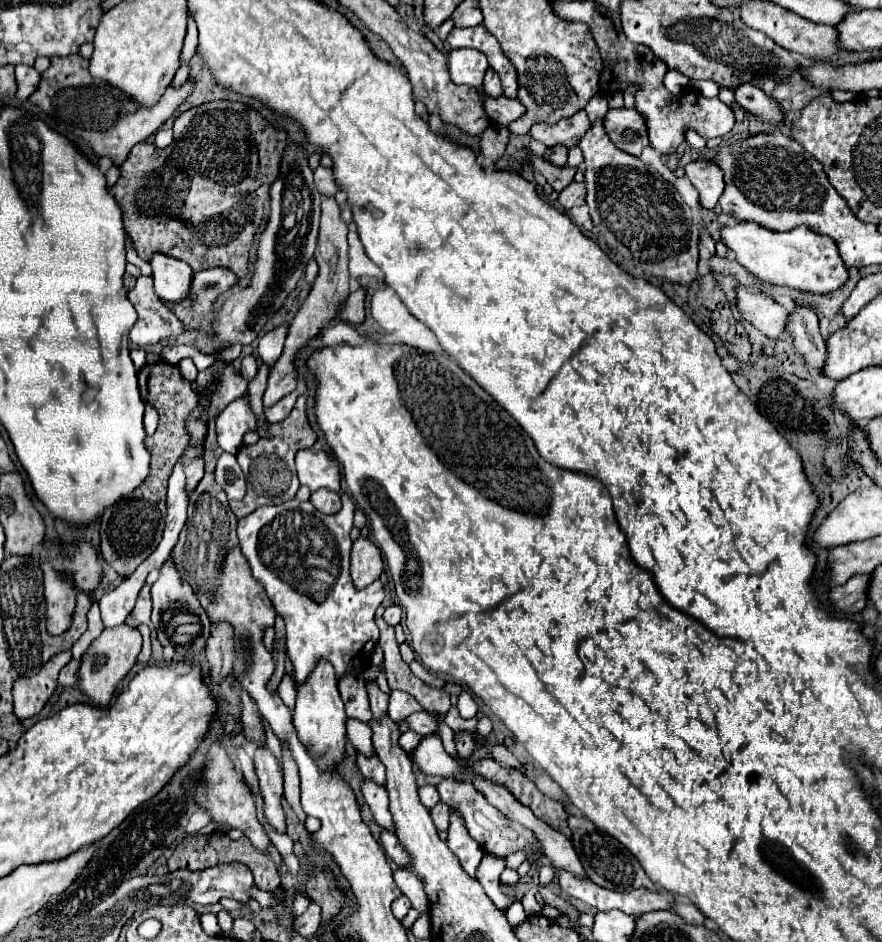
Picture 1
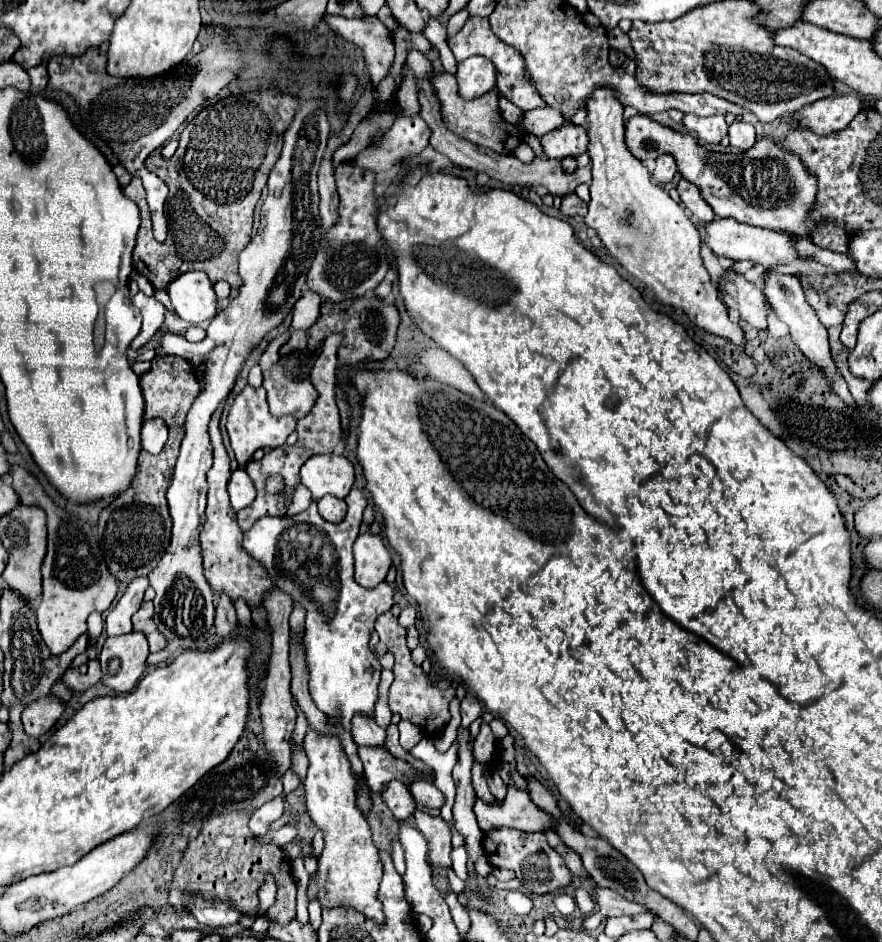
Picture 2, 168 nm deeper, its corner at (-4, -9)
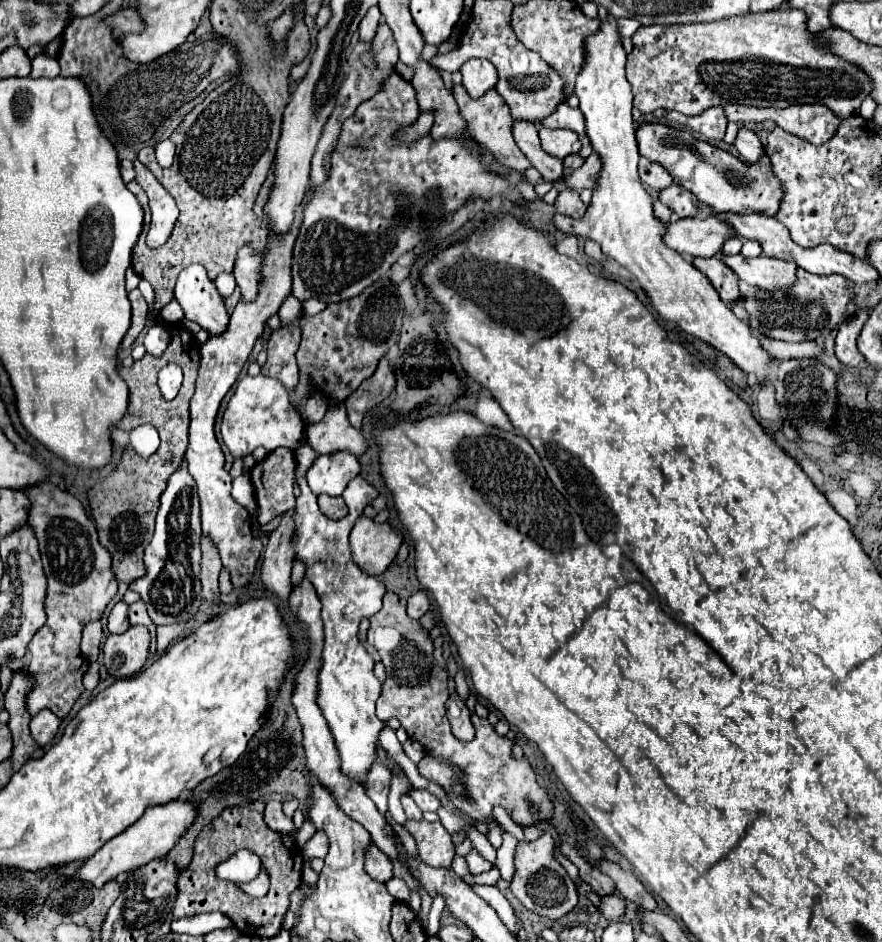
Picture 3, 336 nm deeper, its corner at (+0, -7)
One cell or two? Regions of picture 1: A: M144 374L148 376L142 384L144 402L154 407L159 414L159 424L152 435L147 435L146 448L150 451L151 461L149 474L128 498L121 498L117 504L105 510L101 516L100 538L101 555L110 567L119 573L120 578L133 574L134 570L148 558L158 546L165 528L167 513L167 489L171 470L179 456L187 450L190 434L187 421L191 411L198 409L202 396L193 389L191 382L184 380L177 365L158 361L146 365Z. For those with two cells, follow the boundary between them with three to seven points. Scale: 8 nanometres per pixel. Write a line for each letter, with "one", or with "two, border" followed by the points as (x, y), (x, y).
A: one

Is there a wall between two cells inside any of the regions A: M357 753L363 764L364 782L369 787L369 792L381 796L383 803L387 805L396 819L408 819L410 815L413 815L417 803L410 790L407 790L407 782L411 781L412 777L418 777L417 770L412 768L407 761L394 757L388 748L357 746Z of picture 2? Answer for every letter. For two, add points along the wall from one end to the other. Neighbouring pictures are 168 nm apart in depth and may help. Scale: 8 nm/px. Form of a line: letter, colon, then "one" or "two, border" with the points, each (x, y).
A: two, border (406, 784), (400, 780), (393, 779), (384, 787), (380, 793), (381, 795)

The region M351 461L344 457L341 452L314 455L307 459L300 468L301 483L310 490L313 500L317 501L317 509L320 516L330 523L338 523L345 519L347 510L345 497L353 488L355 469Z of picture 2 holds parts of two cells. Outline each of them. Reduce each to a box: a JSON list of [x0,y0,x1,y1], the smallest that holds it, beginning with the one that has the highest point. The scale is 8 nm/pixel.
[[300,452,355,501],[317,495,347,523]]

